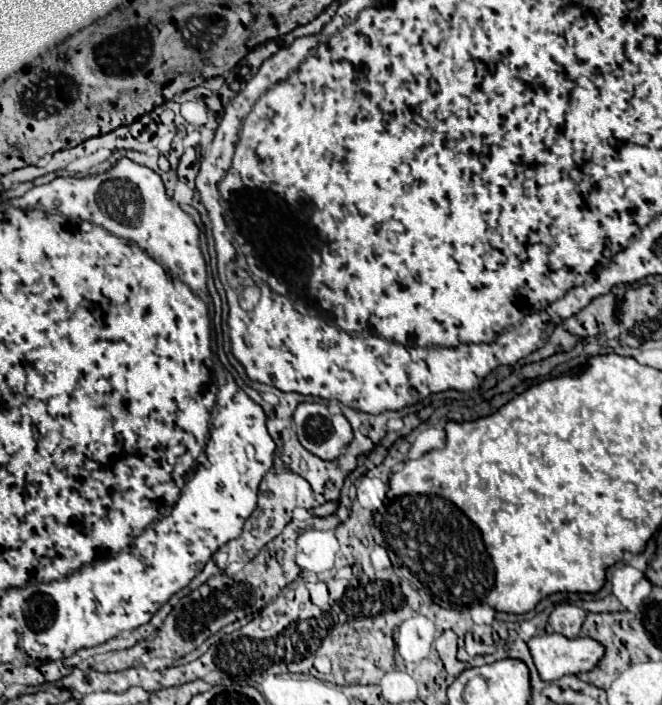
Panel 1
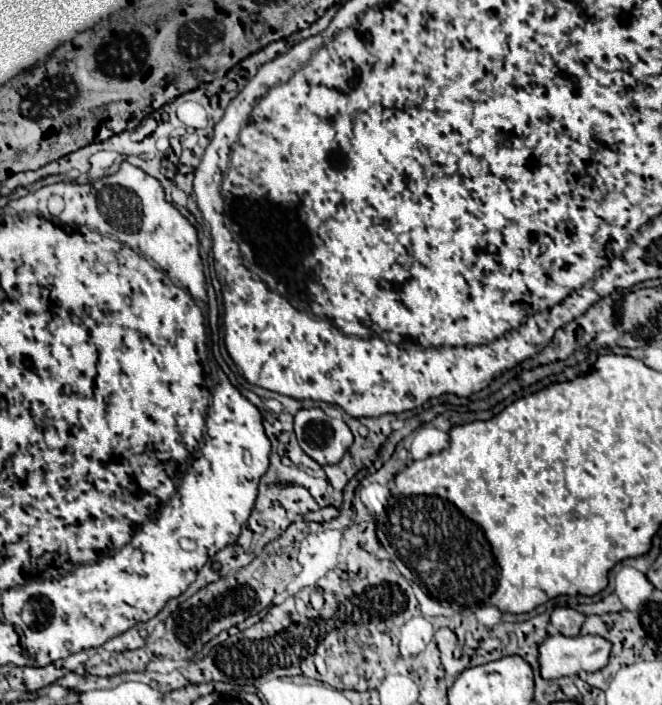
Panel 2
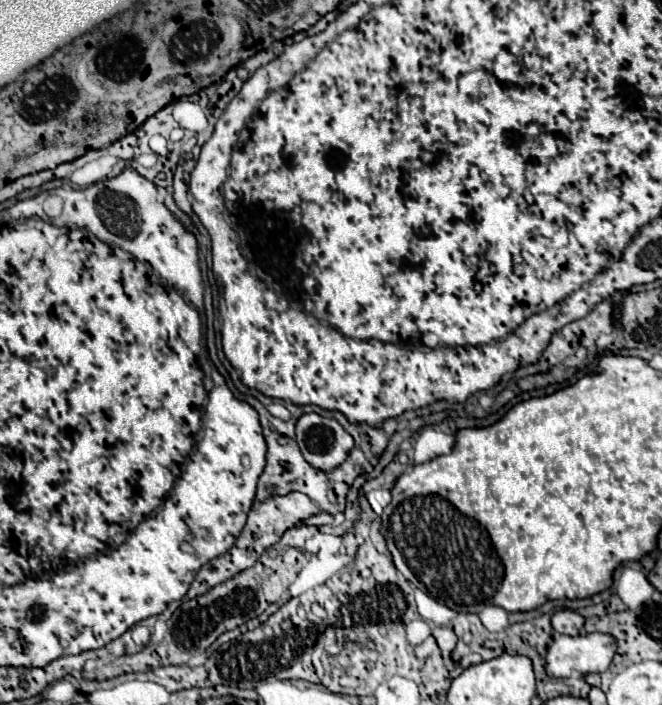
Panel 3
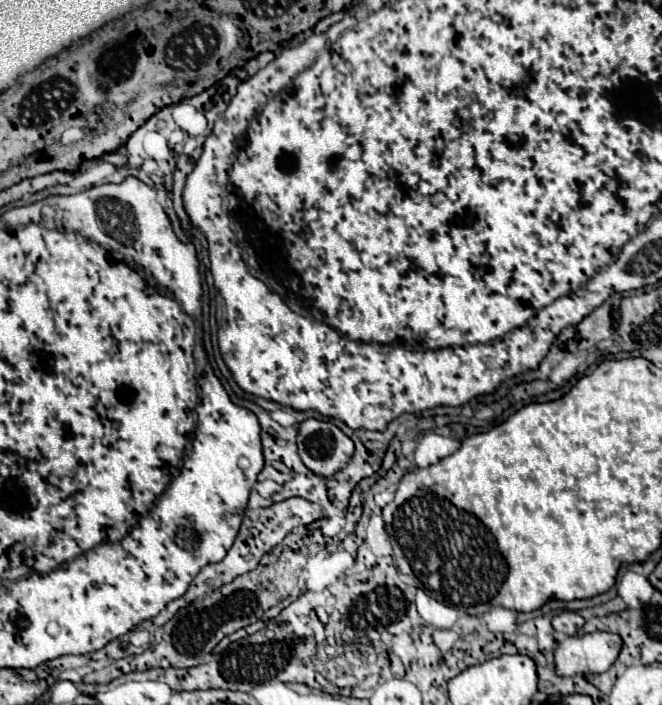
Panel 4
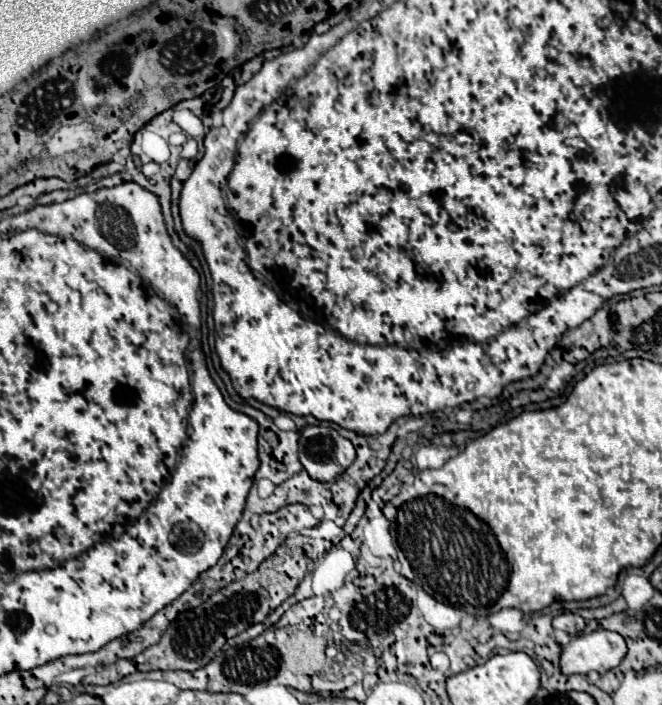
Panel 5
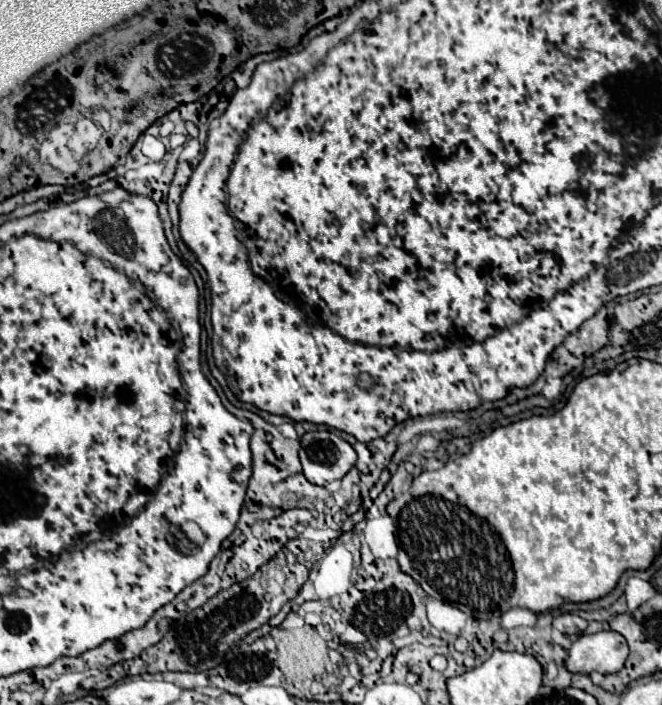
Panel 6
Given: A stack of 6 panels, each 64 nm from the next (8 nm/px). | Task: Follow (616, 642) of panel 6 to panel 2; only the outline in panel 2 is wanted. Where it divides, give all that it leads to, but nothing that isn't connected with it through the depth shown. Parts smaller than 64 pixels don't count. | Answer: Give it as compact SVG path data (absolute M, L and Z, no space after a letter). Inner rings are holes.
M546 636L538 644L540 674L546 680L574 676L578 672L596 672L608 664L610 644L600 636Z

